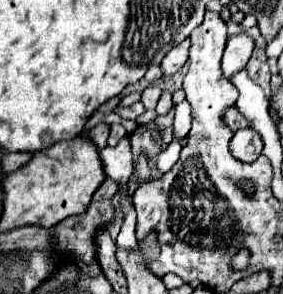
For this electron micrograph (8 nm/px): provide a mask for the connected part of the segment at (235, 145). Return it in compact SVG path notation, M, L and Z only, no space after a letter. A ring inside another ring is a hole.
M252 128L238 130L232 136L230 150L232 150L232 156L240 162L254 162L262 154L262 138Z

